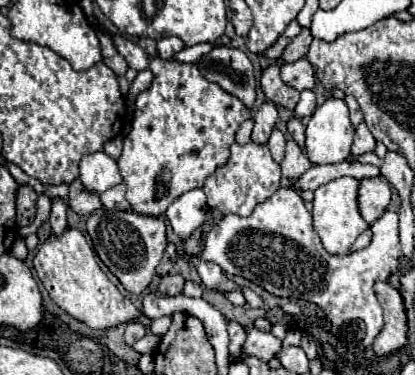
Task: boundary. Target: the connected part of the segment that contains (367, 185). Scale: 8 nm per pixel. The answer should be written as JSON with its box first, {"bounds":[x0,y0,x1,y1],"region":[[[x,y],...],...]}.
{"bounds":[359,177,391,225],"region":[[[383,177],[363,179],[359,187],[359,211],[371,225],[383,217],[391,203],[391,187]]]}

